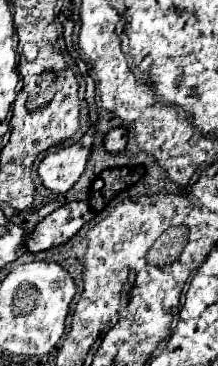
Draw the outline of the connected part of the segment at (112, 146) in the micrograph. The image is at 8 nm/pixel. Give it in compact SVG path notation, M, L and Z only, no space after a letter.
M116 128L116 130L110 130L104 138L104 148L108 152L122 152L128 144L128 130L126 128Z

